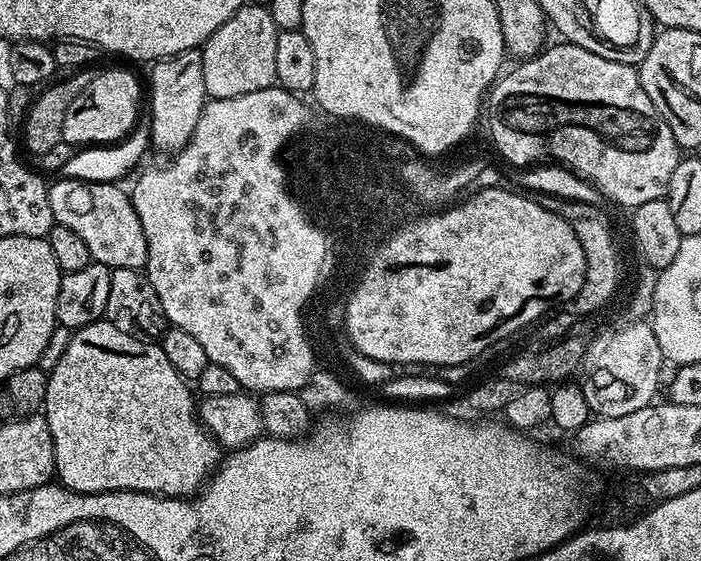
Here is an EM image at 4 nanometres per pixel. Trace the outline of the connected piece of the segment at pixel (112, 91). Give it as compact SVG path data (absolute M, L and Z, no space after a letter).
M108 68L105 72L96 72L93 75L90 86L70 102L66 110L66 119L62 122L62 141L65 145L73 146L97 146L113 145L117 141L123 140L138 123L140 112L140 80L132 72L127 72L124 68Z

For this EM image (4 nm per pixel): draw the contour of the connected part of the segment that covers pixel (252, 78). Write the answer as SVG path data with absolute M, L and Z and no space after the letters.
M245 2L199 49L202 58L202 82L204 91L213 100L238 98L238 94L254 94L254 90L266 90L276 84L274 70L274 45L277 29L263 3Z

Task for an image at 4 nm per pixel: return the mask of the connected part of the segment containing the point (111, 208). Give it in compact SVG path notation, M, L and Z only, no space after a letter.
M56 178L48 184L50 210L55 223L70 226L86 246L90 246L90 254L97 264L105 264L107 268L139 268L143 269L148 263L148 247L146 234L142 234L142 222L138 222L138 214L132 205L131 195L120 189L119 183L92 183L90 181Z

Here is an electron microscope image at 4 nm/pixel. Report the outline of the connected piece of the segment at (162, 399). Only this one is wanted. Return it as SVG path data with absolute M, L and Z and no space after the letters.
M106 318L95 320L84 328L75 329L70 338L70 346L66 346L66 354L58 361L58 366L48 373L50 387L46 390L42 415L50 426L50 438L54 442L54 458L56 459L55 479L71 492L82 494L98 494L99 492L154 492L158 496L175 496L177 498L191 498L204 487L209 476L222 459L222 449L216 439L205 430L198 419L198 400L178 370L174 370L170 358L161 350L159 343L151 344L148 338L124 332L114 326Z

